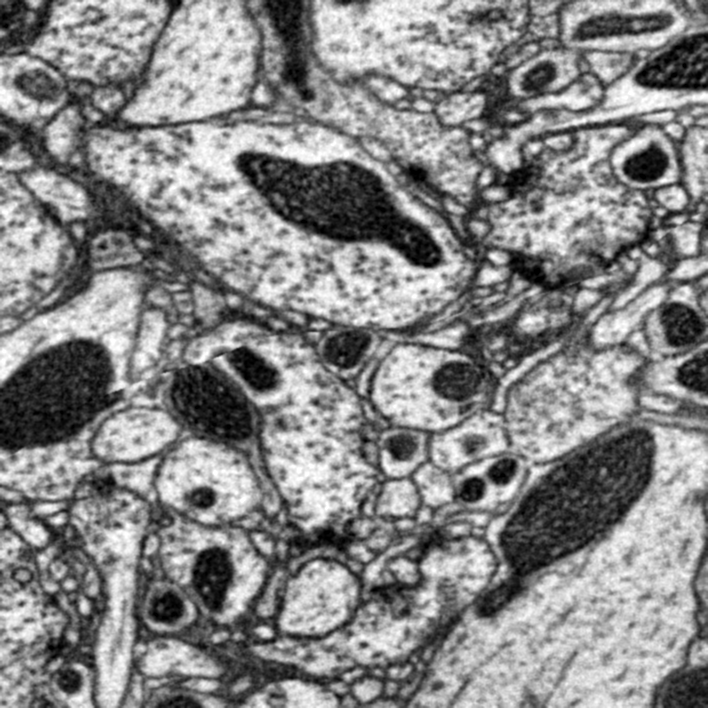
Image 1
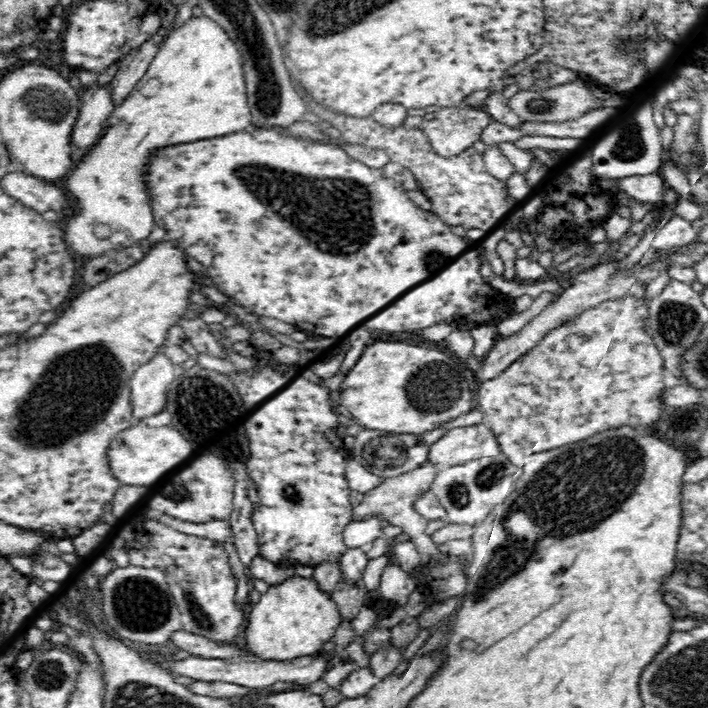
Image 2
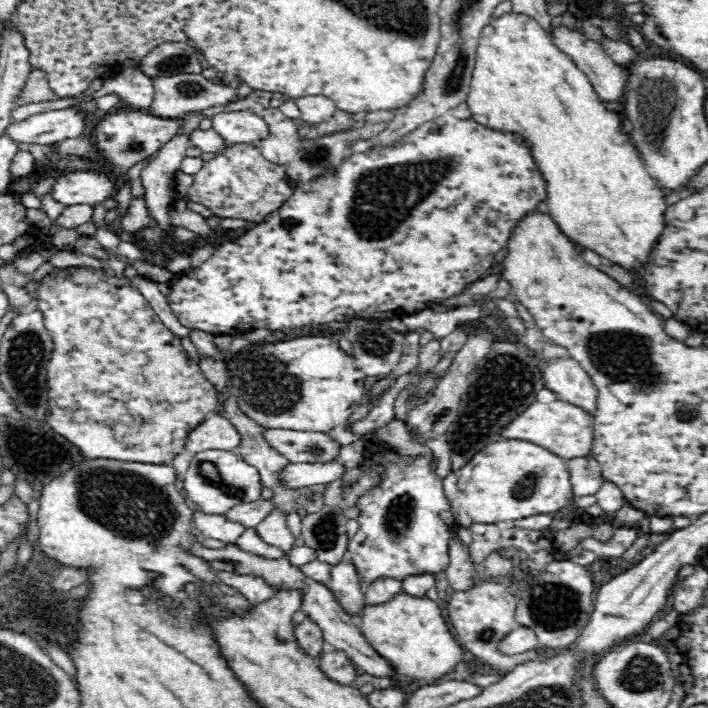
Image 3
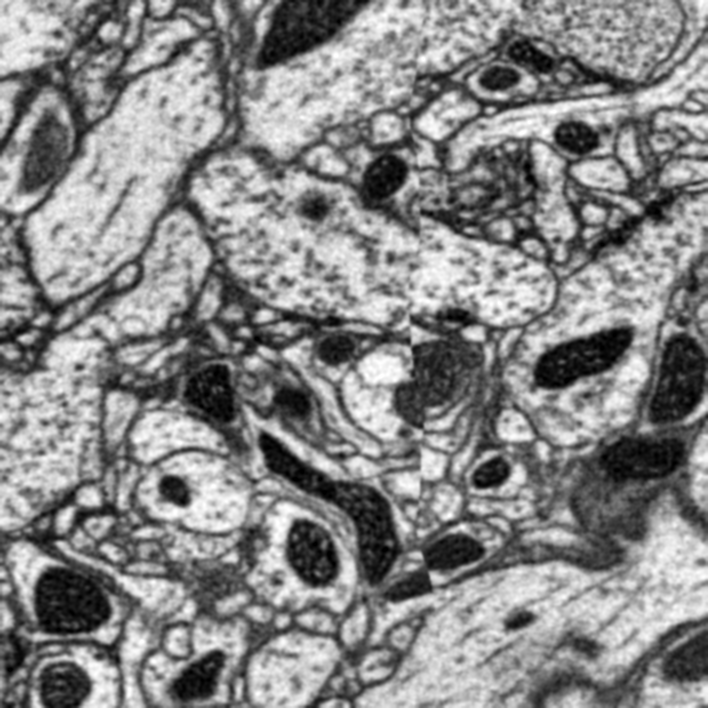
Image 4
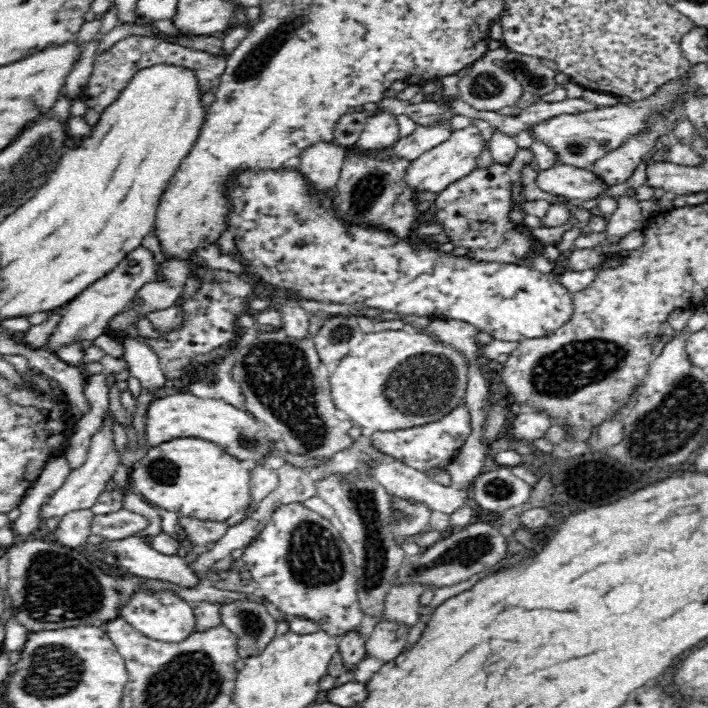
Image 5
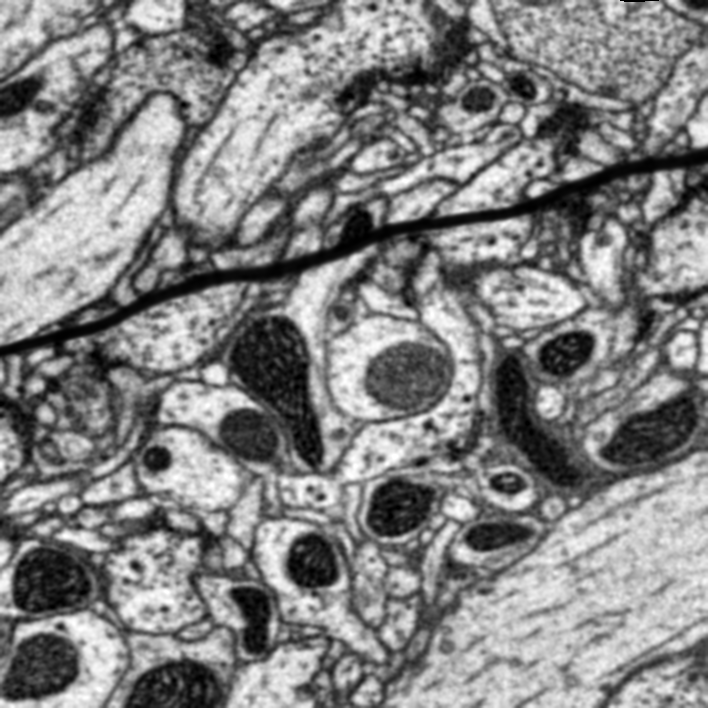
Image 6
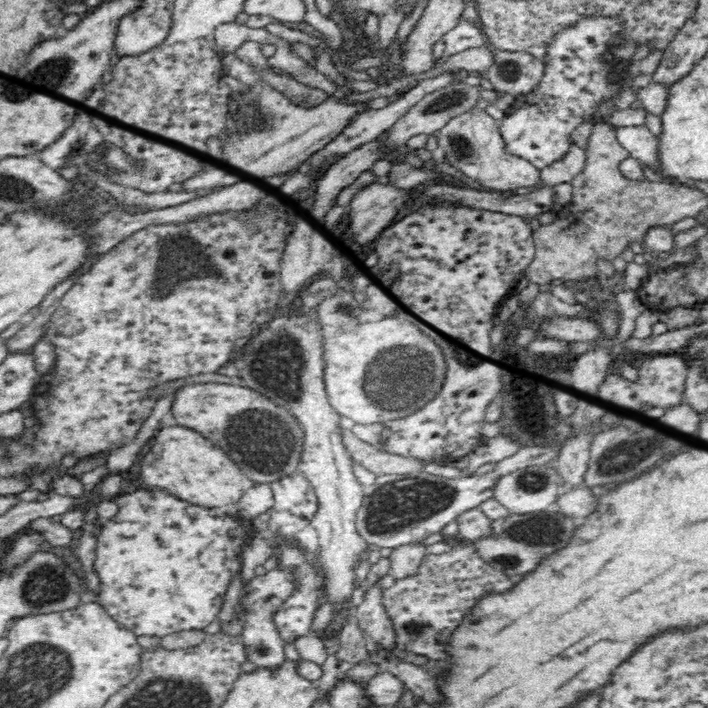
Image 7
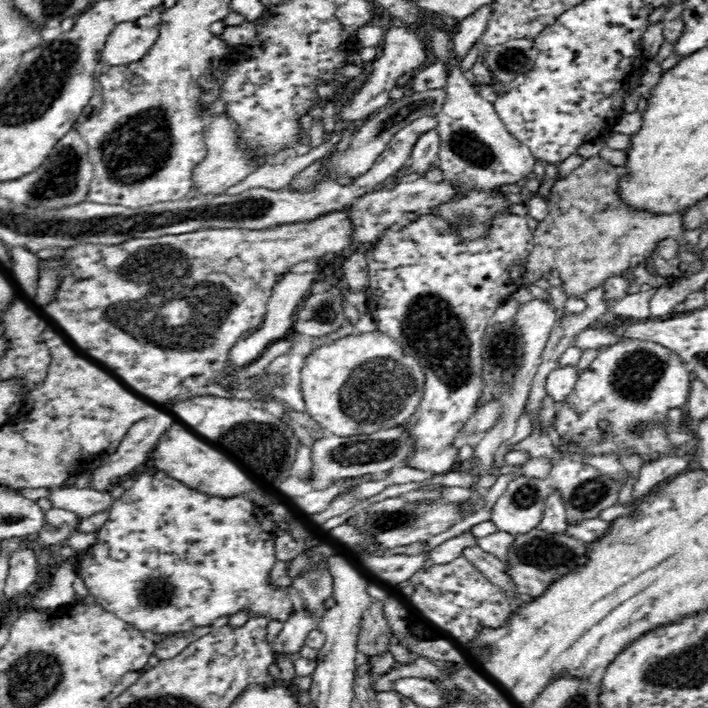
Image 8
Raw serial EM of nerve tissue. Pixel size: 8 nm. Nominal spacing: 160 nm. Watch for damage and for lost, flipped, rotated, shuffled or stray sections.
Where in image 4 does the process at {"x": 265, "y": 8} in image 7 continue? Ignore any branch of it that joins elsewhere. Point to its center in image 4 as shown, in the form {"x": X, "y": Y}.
{"x": 159, "y": 38}

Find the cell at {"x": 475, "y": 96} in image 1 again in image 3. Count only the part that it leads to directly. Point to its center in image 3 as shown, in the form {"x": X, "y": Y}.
{"x": 303, "y": 160}

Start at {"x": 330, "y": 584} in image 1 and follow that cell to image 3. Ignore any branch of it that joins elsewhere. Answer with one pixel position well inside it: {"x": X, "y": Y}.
{"x": 409, "y": 631}

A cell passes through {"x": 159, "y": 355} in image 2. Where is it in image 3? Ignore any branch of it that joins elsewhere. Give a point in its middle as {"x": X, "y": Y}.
{"x": 563, "y": 376}

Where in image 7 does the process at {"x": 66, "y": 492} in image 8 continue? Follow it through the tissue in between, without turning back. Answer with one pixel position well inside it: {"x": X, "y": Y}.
{"x": 14, "y": 522}

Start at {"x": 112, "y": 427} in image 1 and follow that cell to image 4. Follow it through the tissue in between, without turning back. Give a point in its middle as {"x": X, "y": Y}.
{"x": 152, "y": 435}

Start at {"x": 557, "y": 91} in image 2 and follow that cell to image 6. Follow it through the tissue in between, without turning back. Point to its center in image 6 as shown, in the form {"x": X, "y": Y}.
{"x": 481, "y": 102}

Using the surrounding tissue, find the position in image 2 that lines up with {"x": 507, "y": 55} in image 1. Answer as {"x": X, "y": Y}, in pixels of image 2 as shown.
{"x": 518, "y": 70}

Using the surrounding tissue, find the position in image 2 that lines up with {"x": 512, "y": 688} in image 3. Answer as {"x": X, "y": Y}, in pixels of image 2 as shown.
{"x": 183, "y": 688}

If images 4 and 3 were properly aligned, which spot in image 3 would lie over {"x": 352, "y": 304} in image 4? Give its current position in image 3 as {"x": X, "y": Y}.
{"x": 355, "y": 293}

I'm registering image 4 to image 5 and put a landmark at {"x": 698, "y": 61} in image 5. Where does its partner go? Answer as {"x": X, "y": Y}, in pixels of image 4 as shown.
{"x": 698, "y": 50}

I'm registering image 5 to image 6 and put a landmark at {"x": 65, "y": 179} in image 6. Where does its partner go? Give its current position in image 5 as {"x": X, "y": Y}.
{"x": 62, "y": 168}

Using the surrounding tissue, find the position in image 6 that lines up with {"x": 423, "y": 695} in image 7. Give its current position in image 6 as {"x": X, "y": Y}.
{"x": 419, "y": 698}

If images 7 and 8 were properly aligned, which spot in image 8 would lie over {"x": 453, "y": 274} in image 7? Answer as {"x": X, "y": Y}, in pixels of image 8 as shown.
{"x": 453, "y": 271}

